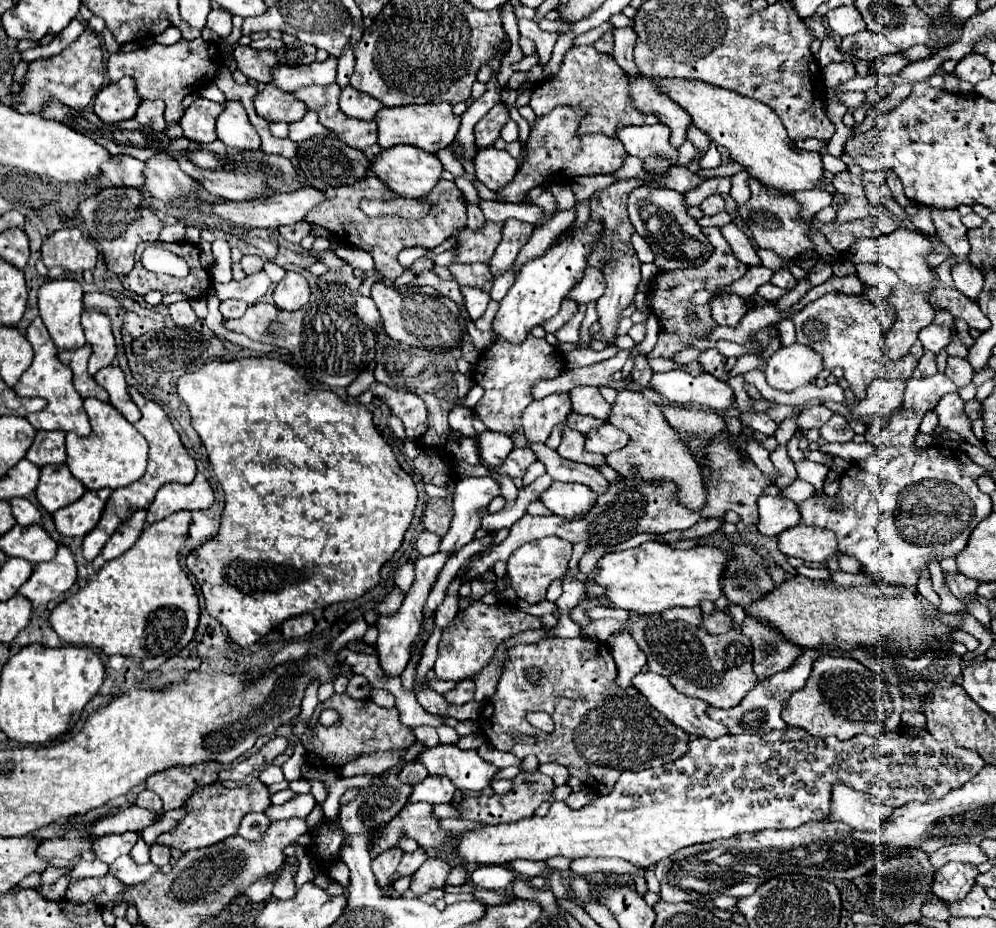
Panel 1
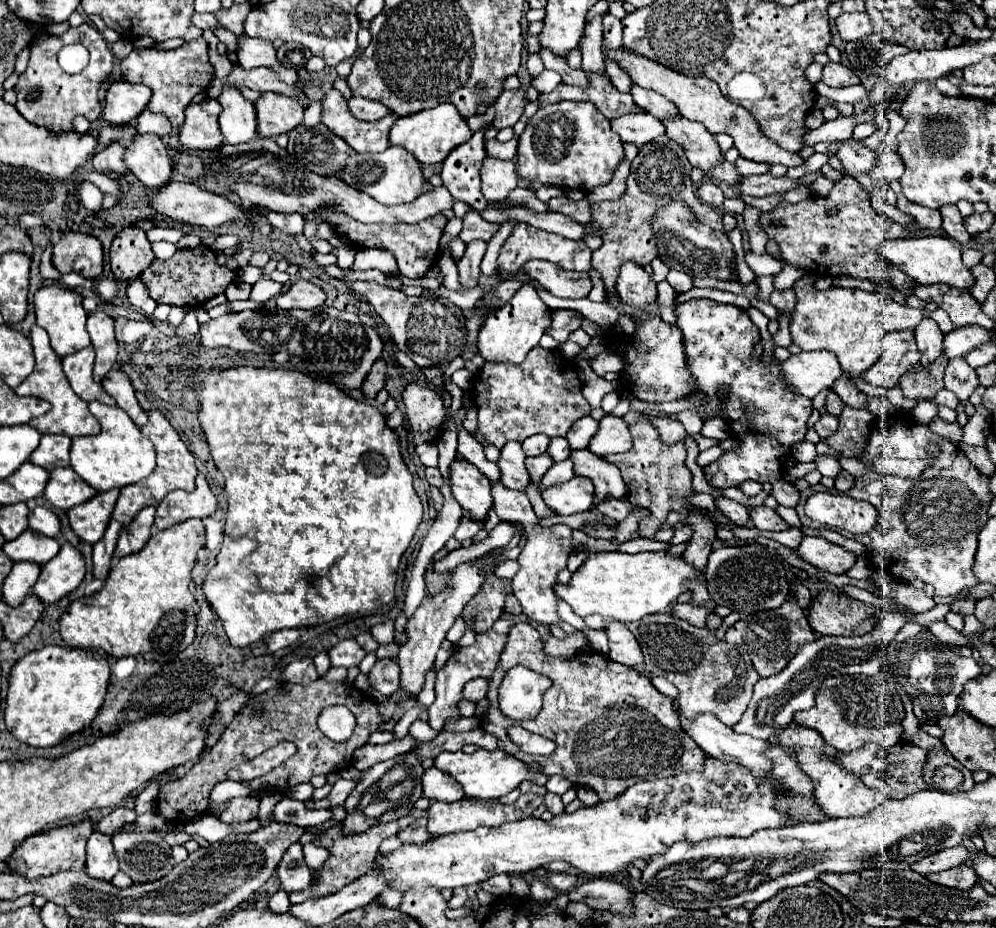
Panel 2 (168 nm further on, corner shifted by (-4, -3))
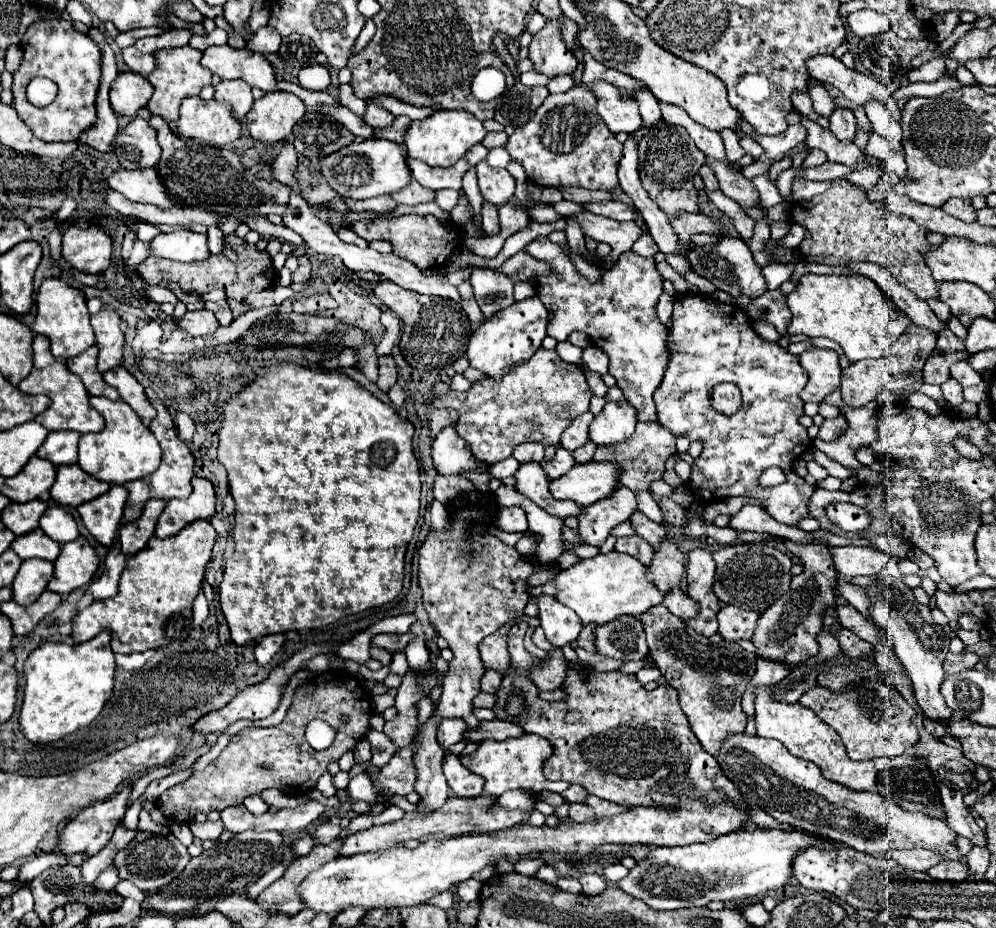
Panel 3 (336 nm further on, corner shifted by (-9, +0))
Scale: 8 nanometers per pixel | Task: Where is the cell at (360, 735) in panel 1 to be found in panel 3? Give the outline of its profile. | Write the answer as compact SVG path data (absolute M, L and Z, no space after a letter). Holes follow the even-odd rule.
M325 672L311 678L309 682L295 688L293 704L287 710L285 720L271 728L243 728L231 738L227 748L213 760L205 770L195 772L189 780L165 790L157 798L157 806L169 820L191 822L195 814L209 814L213 810L225 810L227 806L237 806L245 796L259 794L265 788L277 788L287 796L301 796L315 788L315 780L325 774L329 762L337 762L347 750L353 750L357 742L369 730L369 718L373 714L371 696L355 680L341 684L339 676ZM341 714L349 716L349 722L341 722ZM311 720L325 720L337 730L333 744L325 750L313 750L305 740L305 728Z

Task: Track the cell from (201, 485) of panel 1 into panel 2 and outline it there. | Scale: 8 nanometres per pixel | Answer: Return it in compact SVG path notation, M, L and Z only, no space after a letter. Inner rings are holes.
M198 475L196 477L196 489L192 493L186 491L172 491L168 493L160 505L156 507L156 519L154 525L156 529L164 531L176 523L182 523L192 517L210 517L216 511L216 497L210 491L206 477Z

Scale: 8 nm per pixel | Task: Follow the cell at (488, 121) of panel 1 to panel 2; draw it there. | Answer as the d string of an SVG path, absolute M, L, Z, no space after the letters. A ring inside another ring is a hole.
M520 87L516 91L504 91L500 99L496 101L496 117L494 117L494 127L504 129L504 127L514 127L518 119L524 113L524 107L528 103L526 91Z

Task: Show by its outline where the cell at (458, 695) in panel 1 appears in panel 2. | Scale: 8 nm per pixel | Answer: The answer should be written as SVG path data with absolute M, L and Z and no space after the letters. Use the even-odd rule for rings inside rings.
M484 677L472 679L470 683L464 685L464 699L482 701L486 697L486 691L488 691L488 679L484 679Z

